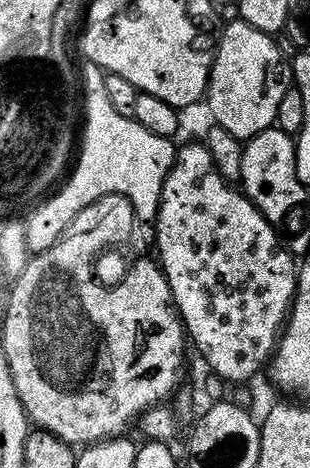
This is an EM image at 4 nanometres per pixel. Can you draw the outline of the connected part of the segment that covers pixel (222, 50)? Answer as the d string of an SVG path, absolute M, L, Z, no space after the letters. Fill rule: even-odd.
M240 18L227 22L221 28L204 103L210 106L210 115L214 118L211 120L217 126L228 129L232 137L245 141L275 126L280 101L292 83L292 75L287 60L286 63L282 60L278 41L273 35L252 29L252 25Z

